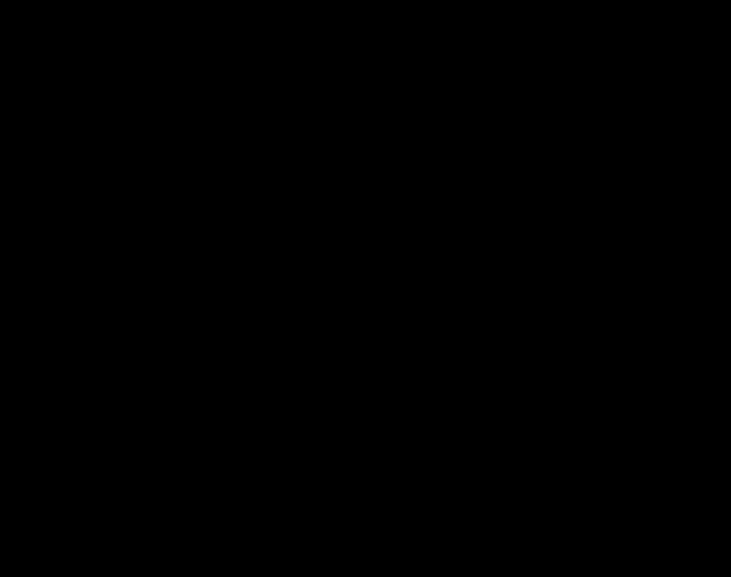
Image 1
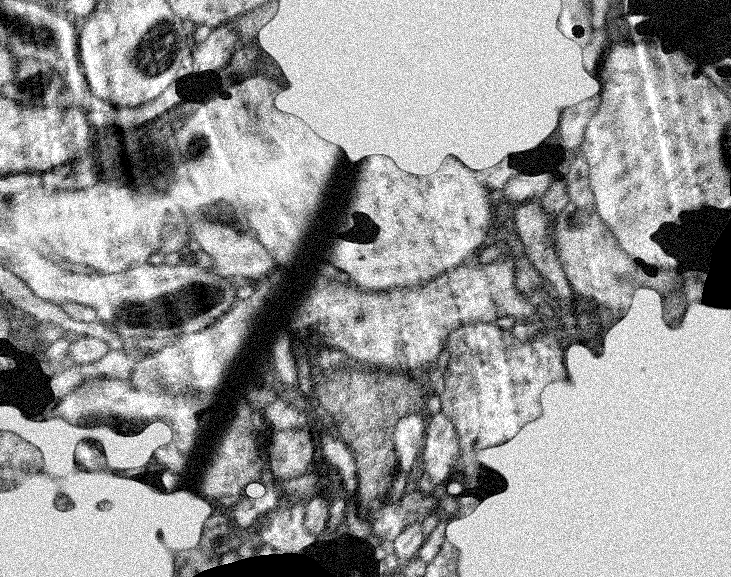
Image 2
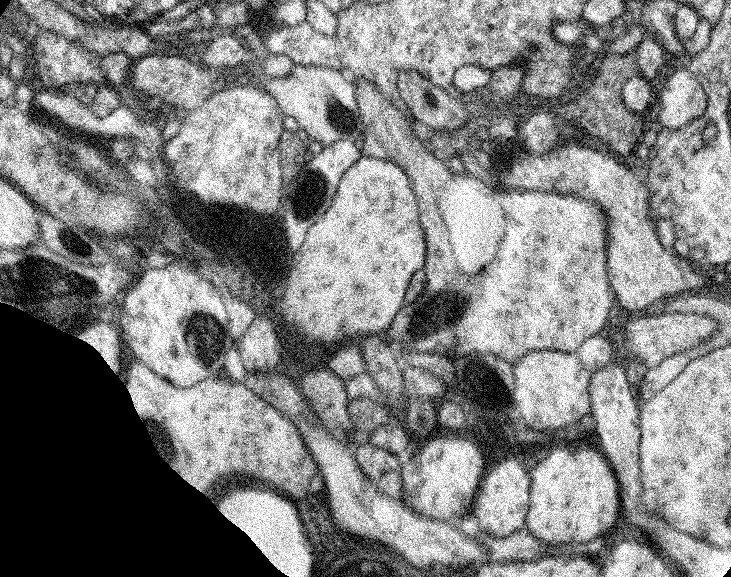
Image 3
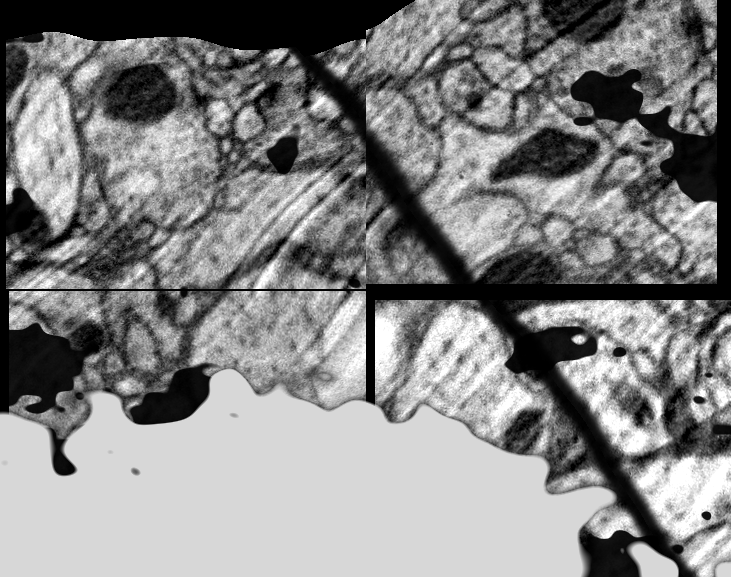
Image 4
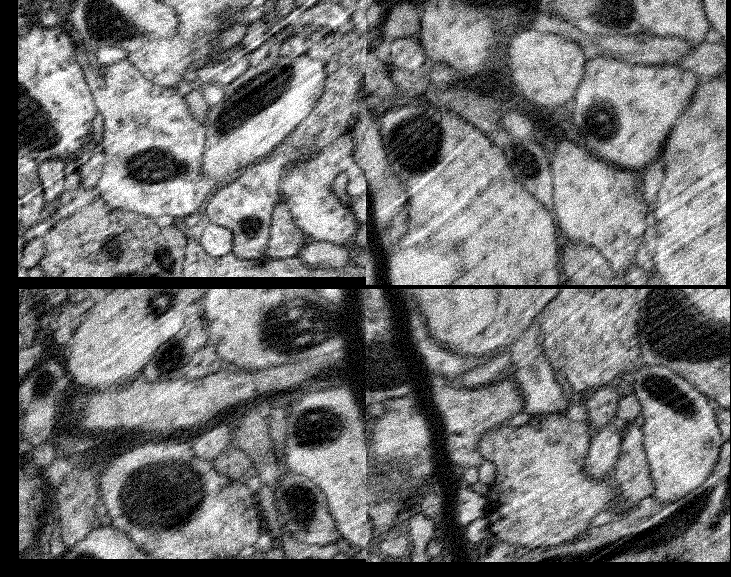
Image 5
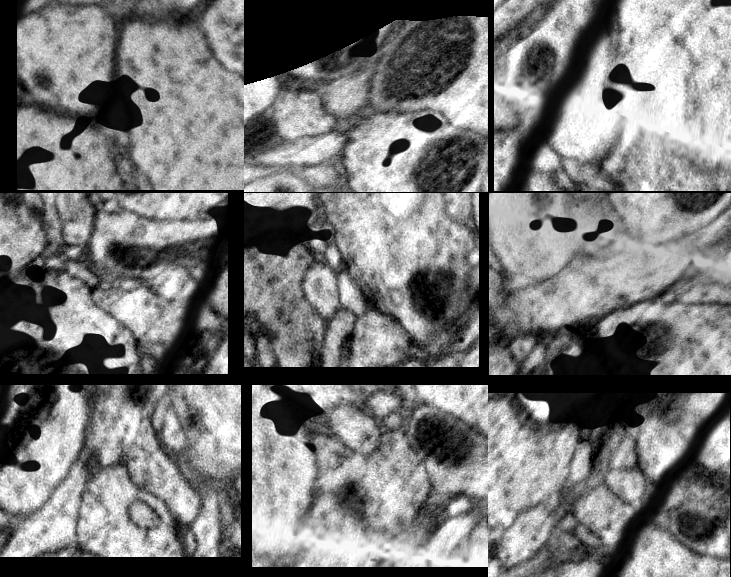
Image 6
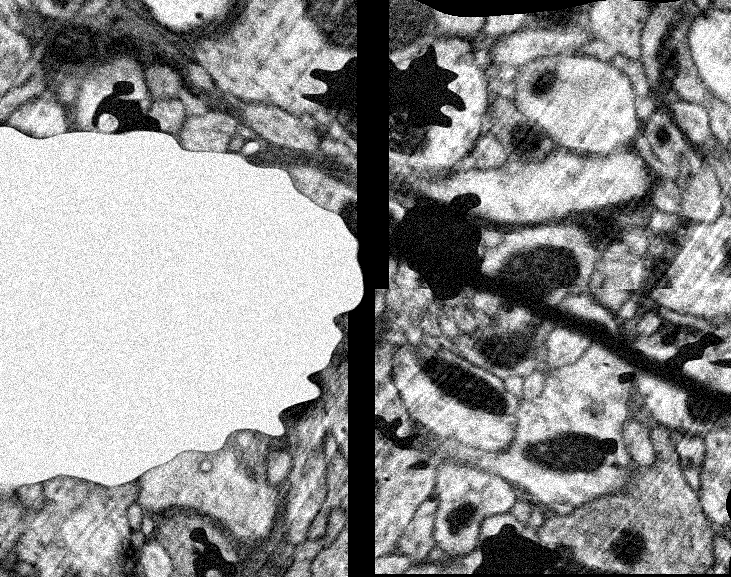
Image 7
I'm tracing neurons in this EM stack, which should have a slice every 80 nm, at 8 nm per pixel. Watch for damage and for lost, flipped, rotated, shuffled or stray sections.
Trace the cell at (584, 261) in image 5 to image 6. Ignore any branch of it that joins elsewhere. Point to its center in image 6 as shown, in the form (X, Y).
(359, 431)

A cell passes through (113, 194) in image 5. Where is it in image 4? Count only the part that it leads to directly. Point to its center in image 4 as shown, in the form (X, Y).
(551, 168)

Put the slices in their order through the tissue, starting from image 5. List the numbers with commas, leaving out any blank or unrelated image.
5, 7, 6, 4, 2, 3

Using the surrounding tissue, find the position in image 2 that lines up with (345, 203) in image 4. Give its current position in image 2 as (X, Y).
(312, 324)

